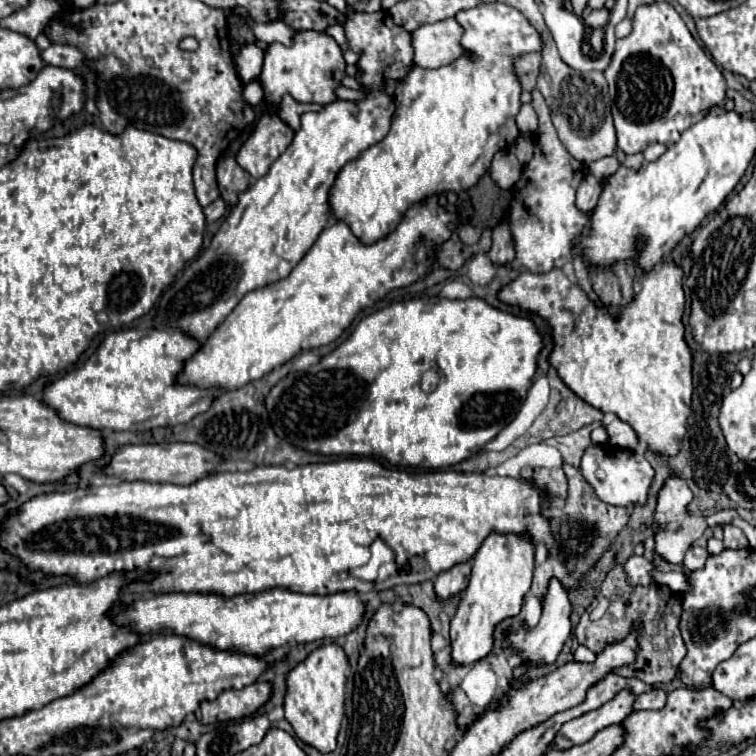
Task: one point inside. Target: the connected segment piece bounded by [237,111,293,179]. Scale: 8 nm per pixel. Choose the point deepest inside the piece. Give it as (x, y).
(271, 137)

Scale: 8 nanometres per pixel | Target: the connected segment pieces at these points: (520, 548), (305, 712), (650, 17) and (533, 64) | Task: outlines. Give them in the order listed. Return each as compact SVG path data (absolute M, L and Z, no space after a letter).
M489 533L481 547L477 549L473 557L473 567L469 575L469 585L465 589L465 595L459 601L457 613L451 619L451 657L457 665L471 665L483 657L489 655L493 649L493 627L503 621L505 617L513 617L519 613L523 605L523 597L531 587L533 577L533 553L535 545L529 539L529 535L501 535L501 533Z
M329 643L309 653L309 657L297 667L293 667L285 677L285 685L287 685L285 703L283 703L285 719L291 723L295 735L303 743L319 749L321 753L329 753L337 747L337 733L341 729L341 721L345 715L347 671L349 671L349 663L343 647Z
M667 3L643 5L635 11L633 31L617 41L613 59L603 73L609 83L611 113L617 129L617 147L625 155L639 153L651 143L677 143L679 135L687 127L701 121L709 113L709 109L723 109L725 103L727 87L723 73L717 69L711 57L705 55L703 47L693 39L679 13Z
M539 53L519 55L515 59L515 75L517 75L523 91L533 91L535 89L539 67L541 67L541 55Z

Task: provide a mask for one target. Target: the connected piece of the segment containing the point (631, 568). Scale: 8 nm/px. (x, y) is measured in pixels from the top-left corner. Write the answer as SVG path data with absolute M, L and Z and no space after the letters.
M629 557L623 567L625 567L625 573L627 573L627 583L629 585L643 585L643 587L647 587L651 583L649 571L653 569L653 563L649 559Z

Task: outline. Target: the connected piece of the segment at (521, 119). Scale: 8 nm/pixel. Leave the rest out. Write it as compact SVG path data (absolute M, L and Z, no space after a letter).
M529 103L521 105L521 111L517 113L517 127L521 133L533 133L537 129L537 115Z

